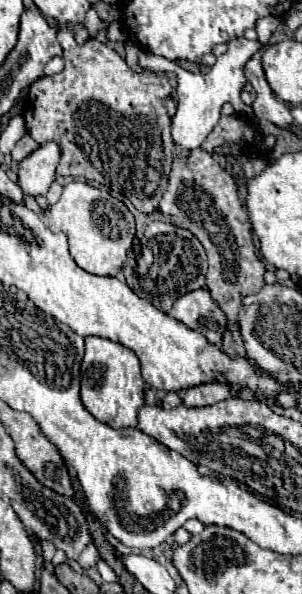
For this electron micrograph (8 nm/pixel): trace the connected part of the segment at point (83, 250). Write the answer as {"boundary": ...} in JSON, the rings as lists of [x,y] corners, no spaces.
{"boundary":[[[80,180],[66,184],[60,200],[50,206],[48,226],[52,232],[64,232],[68,236],[74,262],[96,276],[116,276],[120,272],[136,232],[132,212],[118,198]]]}

